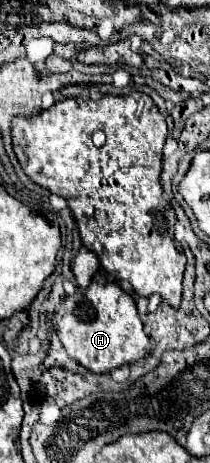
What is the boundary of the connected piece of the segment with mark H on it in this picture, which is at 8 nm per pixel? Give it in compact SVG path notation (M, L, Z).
M95 275L87 289L77 289L75 295L65 297L59 307L53 327L67 355L89 371L109 373L121 365L135 365L135 361L149 355L149 337L143 331L133 297L105 277Z

